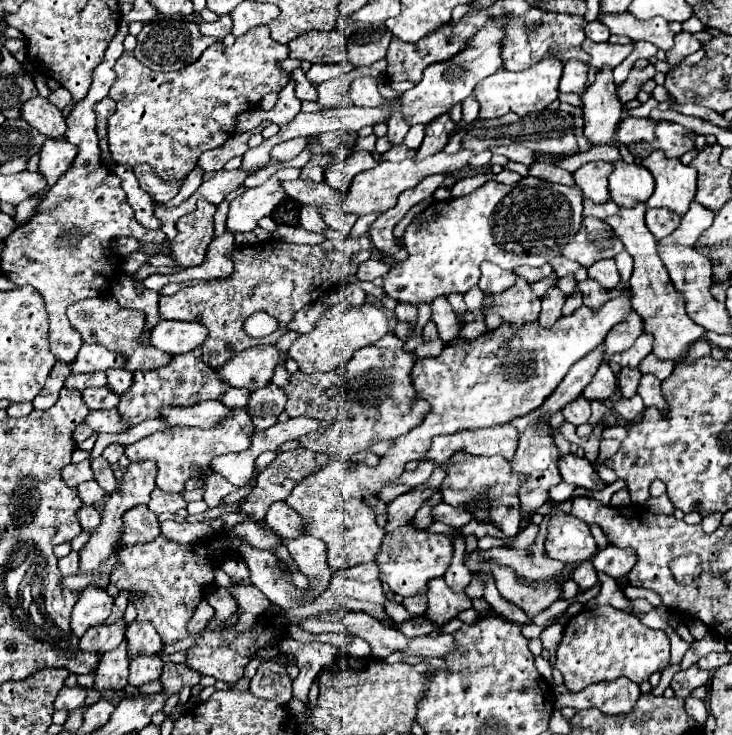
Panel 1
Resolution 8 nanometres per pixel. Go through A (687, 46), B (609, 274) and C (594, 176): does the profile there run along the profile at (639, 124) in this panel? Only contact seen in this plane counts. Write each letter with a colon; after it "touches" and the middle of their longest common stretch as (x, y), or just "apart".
A: apart
B: apart
C: apart

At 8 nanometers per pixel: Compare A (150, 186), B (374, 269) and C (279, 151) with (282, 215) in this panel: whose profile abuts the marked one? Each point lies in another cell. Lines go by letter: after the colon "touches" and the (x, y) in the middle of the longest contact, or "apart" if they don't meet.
A: apart
B: apart
C: apart

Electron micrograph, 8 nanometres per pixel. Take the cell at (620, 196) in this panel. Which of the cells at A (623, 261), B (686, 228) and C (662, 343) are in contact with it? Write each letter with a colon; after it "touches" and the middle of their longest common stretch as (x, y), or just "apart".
A: apart
B: apart
C: touches (632, 207)

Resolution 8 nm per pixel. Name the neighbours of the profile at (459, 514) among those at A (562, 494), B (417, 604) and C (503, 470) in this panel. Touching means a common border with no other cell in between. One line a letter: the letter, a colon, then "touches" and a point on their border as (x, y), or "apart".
A: apart
B: apart
C: touches (459, 506)

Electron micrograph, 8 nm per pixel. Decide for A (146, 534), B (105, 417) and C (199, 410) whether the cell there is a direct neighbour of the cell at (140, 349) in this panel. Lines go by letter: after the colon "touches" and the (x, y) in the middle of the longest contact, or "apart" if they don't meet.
A: apart
B: apart
C: apart

